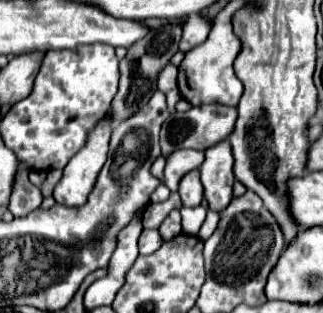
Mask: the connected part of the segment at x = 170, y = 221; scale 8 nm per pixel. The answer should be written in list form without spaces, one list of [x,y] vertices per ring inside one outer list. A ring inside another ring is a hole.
[[[170,212],[164,218],[164,222],[160,224],[160,234],[162,234],[164,240],[170,240],[170,238],[178,236],[180,232],[182,232],[182,228],[180,228],[180,212]]]

